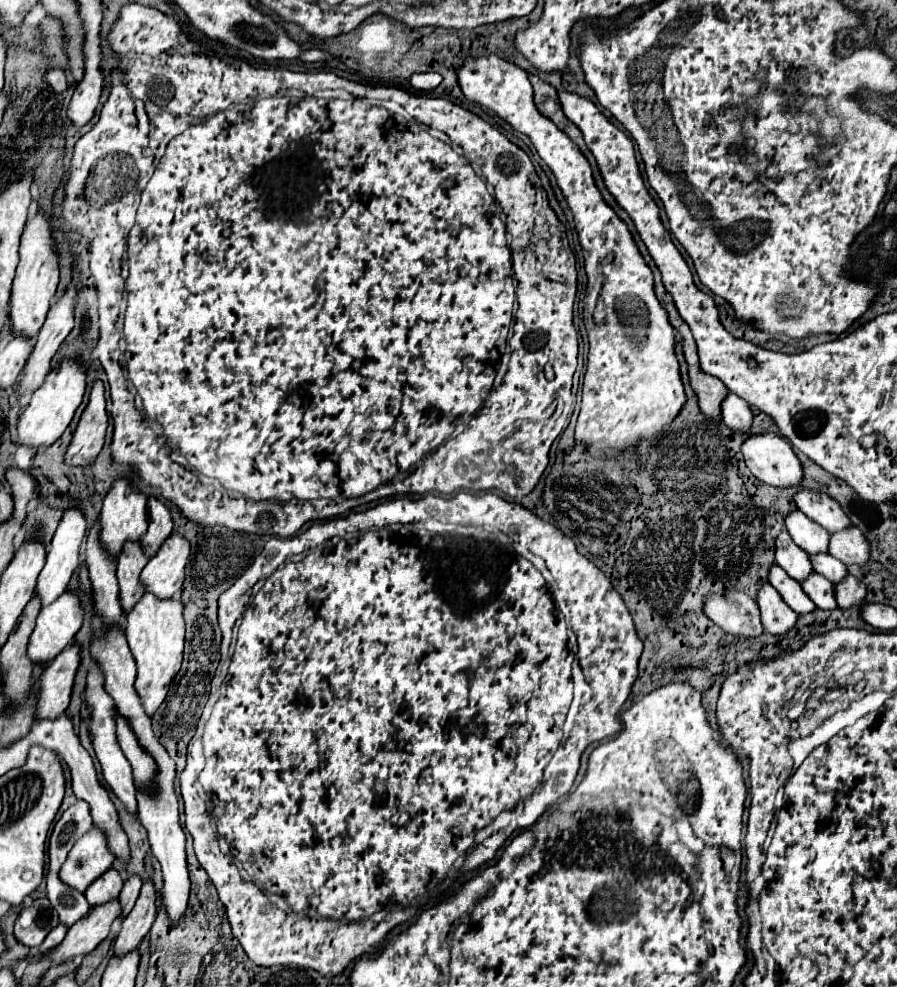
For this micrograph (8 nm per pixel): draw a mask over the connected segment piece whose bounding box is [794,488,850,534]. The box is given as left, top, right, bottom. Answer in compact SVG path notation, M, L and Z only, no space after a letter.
M806 488L798 490L794 494L794 502L796 502L798 510L802 510L810 520L824 526L830 534L834 530L842 530L844 526L850 524L846 514L842 514L842 508L838 506L838 502L822 492L812 492Z

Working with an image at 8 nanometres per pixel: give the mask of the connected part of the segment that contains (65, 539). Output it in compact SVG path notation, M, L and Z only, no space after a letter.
M76 506L64 510L64 516L62 516L62 520L60 520L56 532L54 532L54 538L52 538L50 546L48 546L46 566L42 568L42 572L38 576L36 594L42 598L42 606L54 602L54 598L58 598L66 590L66 586L72 578L72 572L76 570L76 566L80 562L78 560L78 550L80 550L80 544L82 544L84 536L86 536L86 518L84 518L82 510L76 508Z

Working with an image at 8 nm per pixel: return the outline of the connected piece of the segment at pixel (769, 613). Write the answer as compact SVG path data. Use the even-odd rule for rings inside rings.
M764 582L756 592L756 604L760 608L762 626L770 634L784 634L798 618L798 614L794 614L794 610L790 610L790 606L778 598L778 592L768 582Z

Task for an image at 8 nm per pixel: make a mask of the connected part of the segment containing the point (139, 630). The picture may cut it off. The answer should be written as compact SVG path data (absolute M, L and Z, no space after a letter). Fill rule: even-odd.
M144 594L138 604L128 612L128 622L124 628L128 646L134 654L138 666L136 692L142 698L142 706L146 714L154 714L158 706L164 702L170 682L180 670L182 652L184 652L184 604L180 598L160 600L154 594Z

